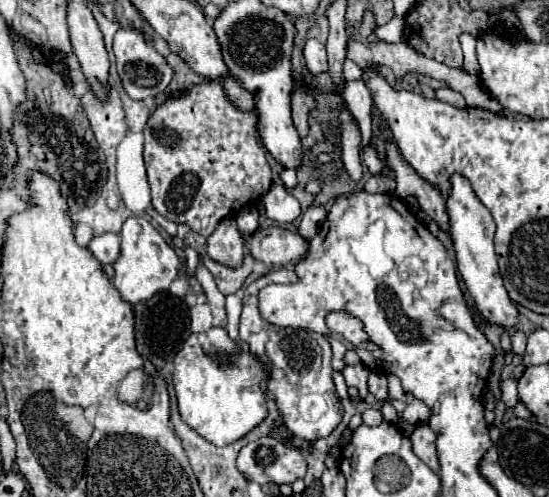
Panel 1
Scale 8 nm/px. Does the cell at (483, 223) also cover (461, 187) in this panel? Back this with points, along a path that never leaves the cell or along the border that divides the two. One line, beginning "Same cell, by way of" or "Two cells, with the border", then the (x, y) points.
Same cell, by way of (474, 207)

